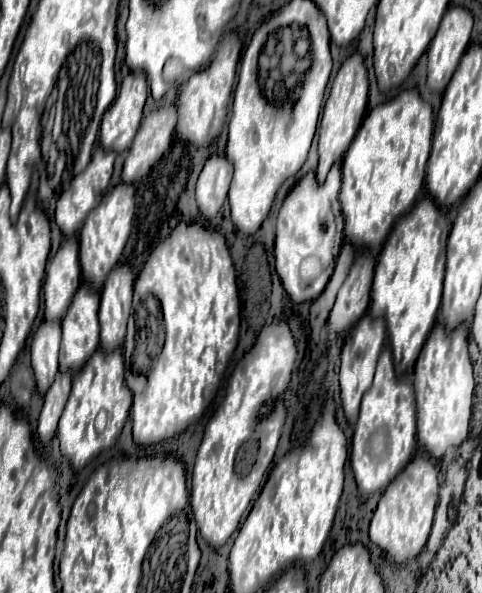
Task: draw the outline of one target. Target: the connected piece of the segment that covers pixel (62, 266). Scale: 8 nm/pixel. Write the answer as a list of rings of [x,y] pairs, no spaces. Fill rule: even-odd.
[[[66,239],[54,253],[46,267],[44,277],[44,315],[48,321],[60,321],[72,301],[74,291],[80,285],[80,263],[78,263],[78,241]]]

